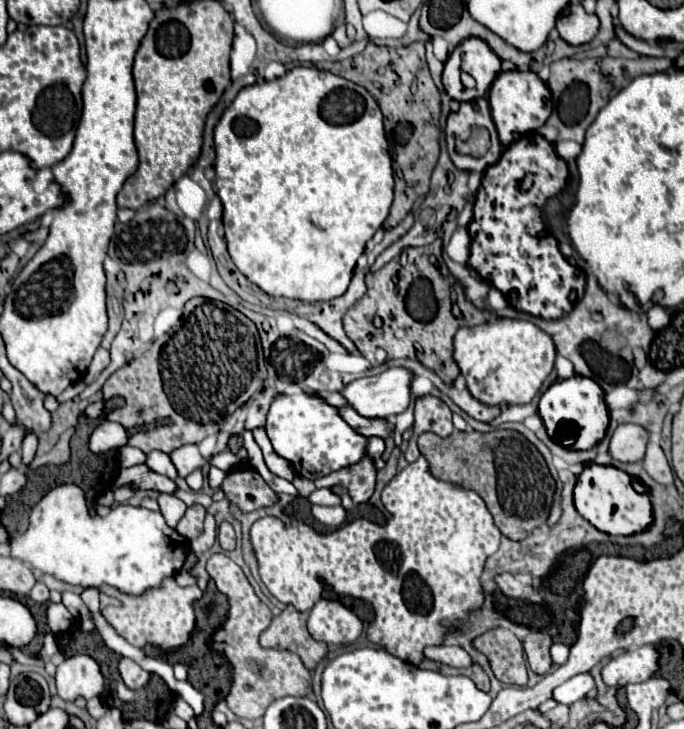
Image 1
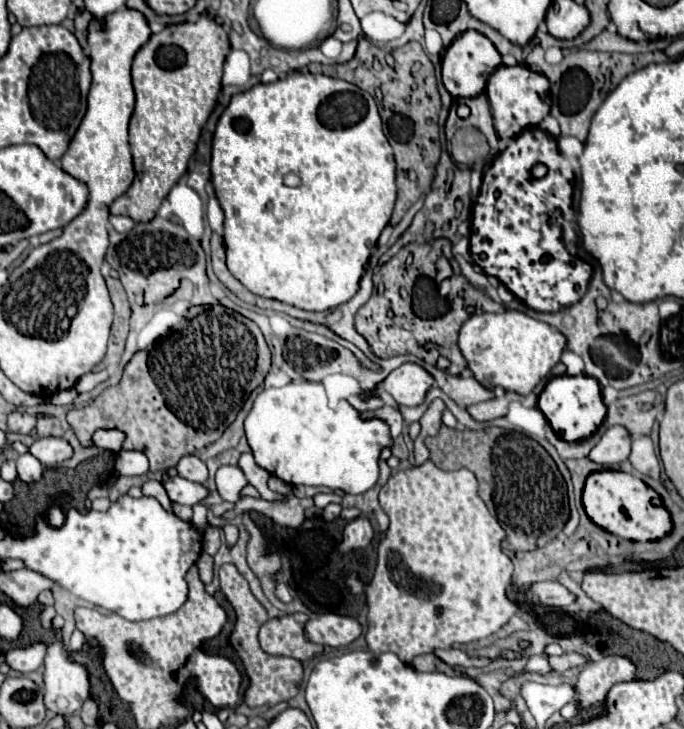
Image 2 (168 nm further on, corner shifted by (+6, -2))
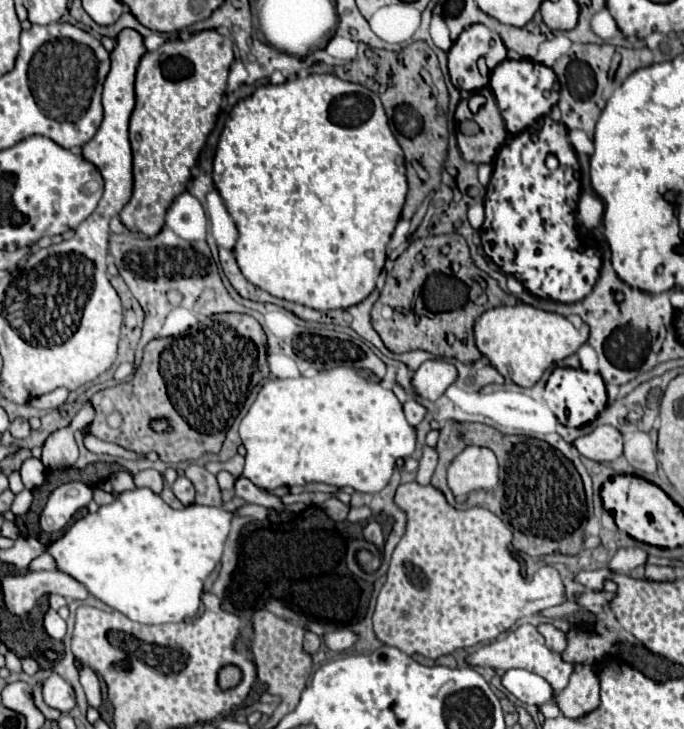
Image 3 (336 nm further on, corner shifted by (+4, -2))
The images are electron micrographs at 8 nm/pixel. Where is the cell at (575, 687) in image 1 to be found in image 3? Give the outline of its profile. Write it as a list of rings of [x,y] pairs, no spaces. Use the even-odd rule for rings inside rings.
[[[507,670],[501,678],[503,686],[523,704],[533,704],[533,706],[541,706],[541,704],[551,704],[555,702],[555,690],[551,688],[551,684],[547,680],[543,680],[541,676],[527,672],[527,670]]]

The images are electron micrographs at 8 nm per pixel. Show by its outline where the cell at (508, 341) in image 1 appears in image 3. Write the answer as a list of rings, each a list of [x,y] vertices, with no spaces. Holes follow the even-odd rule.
[[[529,304],[491,308],[475,322],[477,350],[489,360],[493,368],[497,368],[503,378],[509,378],[523,388],[533,386],[551,364],[575,354],[577,348],[587,342],[587,338],[587,324],[575,328],[567,318],[537,310]]]

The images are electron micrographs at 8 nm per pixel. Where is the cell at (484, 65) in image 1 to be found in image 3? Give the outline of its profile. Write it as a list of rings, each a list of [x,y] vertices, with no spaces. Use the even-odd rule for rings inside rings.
[[[473,24],[461,32],[449,50],[449,76],[457,90],[479,92],[489,84],[477,68],[479,56],[485,56],[489,70],[507,58],[501,38],[483,24]]]

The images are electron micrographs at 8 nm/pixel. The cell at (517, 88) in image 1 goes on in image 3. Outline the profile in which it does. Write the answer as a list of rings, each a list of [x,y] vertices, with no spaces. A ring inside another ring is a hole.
[[[503,60],[491,72],[489,86],[505,120],[505,128],[513,136],[529,128],[537,118],[547,116],[559,100],[559,84],[555,72],[543,64],[533,64],[531,60]]]

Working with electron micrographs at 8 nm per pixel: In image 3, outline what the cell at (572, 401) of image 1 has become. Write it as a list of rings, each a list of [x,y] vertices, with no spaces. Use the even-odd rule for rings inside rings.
[[[560,367],[563,370],[555,370],[553,376],[547,382],[545,388],[545,378],[541,379],[534,385],[543,384],[542,399],[547,400],[547,404],[551,406],[551,410],[555,412],[555,416],[559,418],[561,424],[571,426],[571,428],[581,428],[589,422],[593,422],[599,412],[603,412],[607,408],[607,394],[605,394],[605,384],[603,378],[599,374],[593,372],[583,372],[583,370],[573,370],[570,367]]]

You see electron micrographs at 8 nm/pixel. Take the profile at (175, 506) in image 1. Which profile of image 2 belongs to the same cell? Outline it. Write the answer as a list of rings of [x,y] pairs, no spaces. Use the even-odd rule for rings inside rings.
[[[145,480],[143,486],[141,486],[141,490],[143,490],[145,496],[155,496],[163,504],[163,508],[167,508],[171,512],[171,500],[169,500],[169,496],[167,496],[167,492],[165,492],[165,488],[163,488],[161,482],[157,482],[157,480]]]

